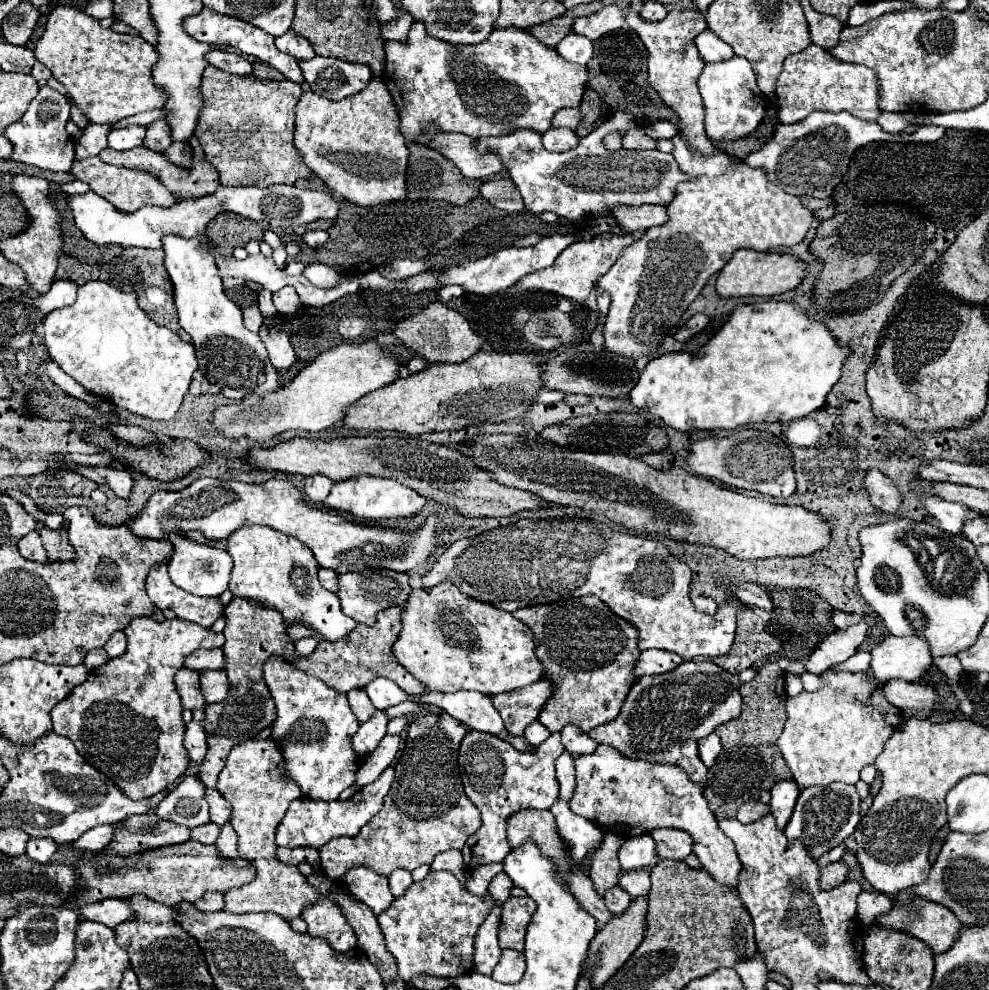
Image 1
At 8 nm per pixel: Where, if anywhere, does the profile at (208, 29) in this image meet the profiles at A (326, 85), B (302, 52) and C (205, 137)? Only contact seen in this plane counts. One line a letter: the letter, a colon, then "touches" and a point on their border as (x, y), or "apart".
A: touches (301, 70)
B: touches (284, 51)
C: touches (293, 81)

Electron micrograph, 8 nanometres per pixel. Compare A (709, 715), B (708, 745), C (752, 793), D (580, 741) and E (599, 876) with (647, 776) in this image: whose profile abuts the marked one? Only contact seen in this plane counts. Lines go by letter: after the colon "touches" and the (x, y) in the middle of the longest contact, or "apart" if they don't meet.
A: touches (652, 762)
B: apart
C: touches (708, 805)
D: touches (588, 753)
E: touches (615, 833)

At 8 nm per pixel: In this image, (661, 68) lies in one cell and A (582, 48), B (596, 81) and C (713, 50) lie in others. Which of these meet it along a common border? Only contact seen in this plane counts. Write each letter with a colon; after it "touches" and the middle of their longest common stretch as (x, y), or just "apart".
A: apart
B: touches (648, 79)
C: touches (696, 45)

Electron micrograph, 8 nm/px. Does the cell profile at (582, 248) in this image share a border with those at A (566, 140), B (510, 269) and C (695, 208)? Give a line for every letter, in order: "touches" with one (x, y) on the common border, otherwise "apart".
A: apart
B: touches (549, 266)
C: touches (617, 259)

